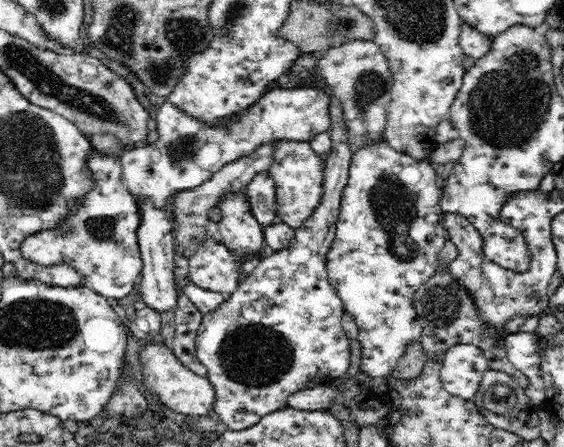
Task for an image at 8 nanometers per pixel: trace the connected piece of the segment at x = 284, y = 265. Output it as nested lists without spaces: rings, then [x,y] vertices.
[[[336,99],[331,105],[332,123],[333,127],[330,129],[331,140],[333,143],[332,151],[328,159],[324,163],[323,169],[323,189],[320,202],[312,209],[312,213],[304,220],[304,223],[295,229],[295,236],[293,240],[284,247],[284,249],[277,250],[274,253],[266,256],[259,264],[256,264],[249,274],[242,279],[239,286],[229,295],[225,300],[212,311],[203,313],[202,325],[199,327],[197,338],[195,339],[197,358],[200,363],[205,365],[207,375],[212,387],[215,391],[215,401],[213,403],[213,411],[220,416],[223,423],[227,426],[229,431],[244,431],[257,425],[262,417],[268,416],[270,413],[287,409],[289,406],[289,398],[294,391],[302,387],[312,387],[318,384],[328,384],[340,379],[344,374],[349,372],[351,368],[351,342],[346,338],[344,329],[342,328],[342,315],[344,315],[345,307],[342,300],[336,295],[330,279],[327,276],[327,253],[335,240],[338,220],[340,217],[341,207],[343,204],[344,190],[348,185],[349,169],[351,168],[351,159],[354,151],[348,148],[344,135],[344,124],[340,124],[340,106],[336,103]]]

